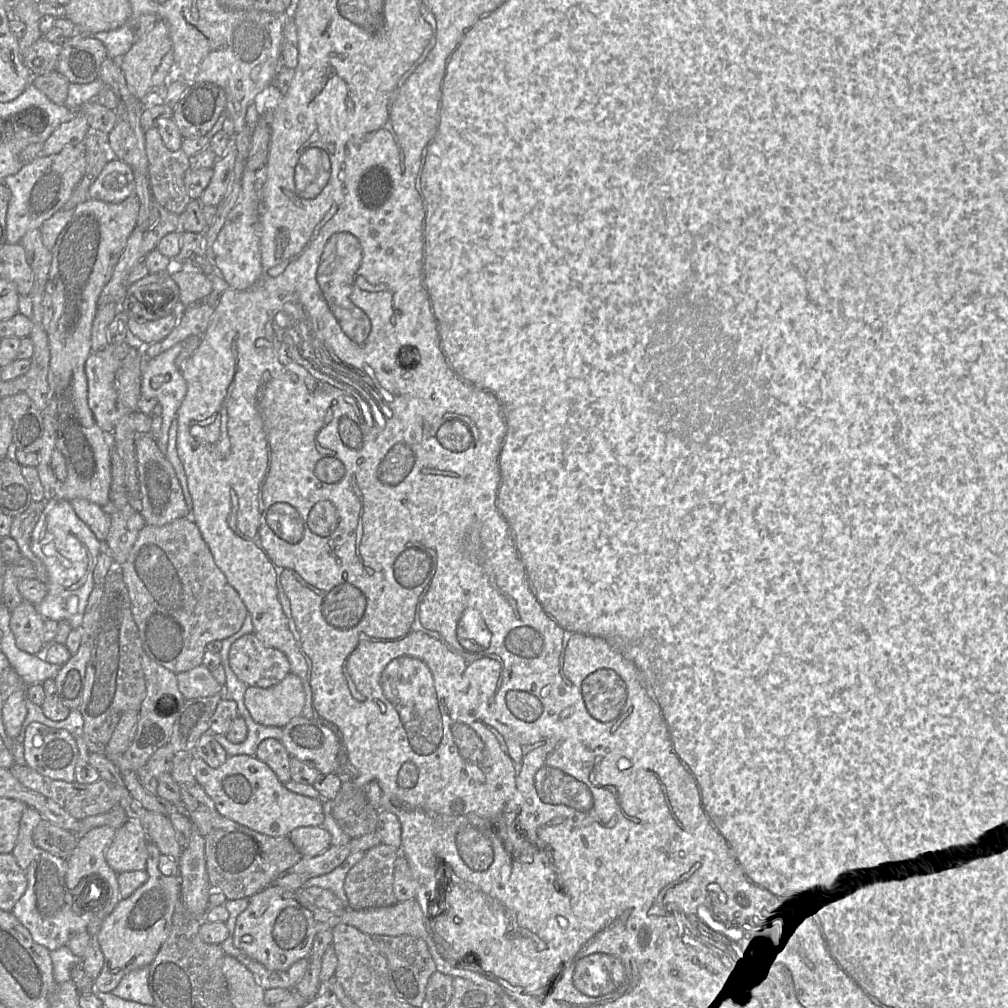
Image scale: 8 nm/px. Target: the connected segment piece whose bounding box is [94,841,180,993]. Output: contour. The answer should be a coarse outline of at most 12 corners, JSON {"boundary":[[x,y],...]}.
{"boundary":[[161,873],[148,880],[102,924],[97,992],[150,966],[171,932],[178,875]]}

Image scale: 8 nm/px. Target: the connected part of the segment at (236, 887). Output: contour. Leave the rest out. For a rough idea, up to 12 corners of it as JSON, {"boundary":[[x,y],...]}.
{"boundary":[[179,785],[211,888],[249,899],[303,857],[288,836],[222,816]]}

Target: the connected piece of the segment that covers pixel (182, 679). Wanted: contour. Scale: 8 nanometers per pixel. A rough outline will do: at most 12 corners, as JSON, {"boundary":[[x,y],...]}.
{"boundary":[[204,664],[178,673],[185,700],[223,692]]}

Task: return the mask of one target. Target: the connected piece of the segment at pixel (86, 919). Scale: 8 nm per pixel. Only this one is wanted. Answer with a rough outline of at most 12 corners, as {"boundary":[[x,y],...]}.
{"boundary":[[29,806],[12,854],[28,885],[12,913],[53,951],[87,931],[66,859],[38,848],[41,814]]}

